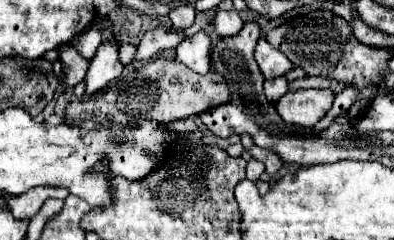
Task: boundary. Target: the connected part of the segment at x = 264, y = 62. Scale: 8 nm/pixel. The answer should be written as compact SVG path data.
M261 37L257 43L255 61L257 61L261 73L265 75L265 79L287 75L293 69L293 63L279 49L275 49L265 37Z

